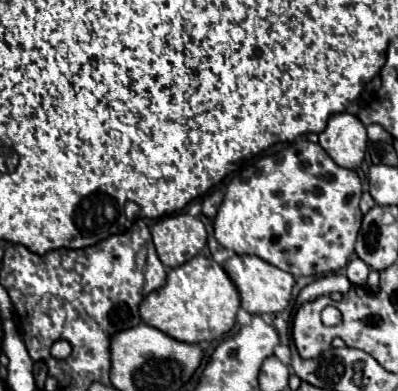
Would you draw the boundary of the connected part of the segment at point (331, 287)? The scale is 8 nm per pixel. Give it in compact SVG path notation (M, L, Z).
M334 272L329 273L331 275L322 276L319 280L313 280L311 284L307 284L299 296L297 296L297 304L303 304L311 298L317 298L317 296L328 295L334 292L341 293L342 295L351 288L352 284L349 282L347 276L343 276L342 273Z

